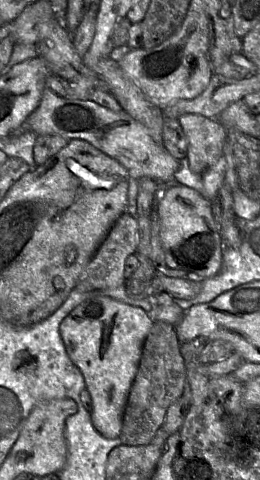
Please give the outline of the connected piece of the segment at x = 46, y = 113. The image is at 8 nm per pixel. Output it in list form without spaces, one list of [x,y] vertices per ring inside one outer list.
[[[44,89],[38,107],[28,116],[25,128],[39,135],[60,135],[68,140],[81,139],[89,142],[98,150],[118,161],[125,167],[130,176],[148,177],[161,185],[169,185],[180,166],[178,159],[173,157],[161,142],[155,140],[149,129],[135,120],[124,110],[115,112],[90,100],[62,98],[50,89]]]

